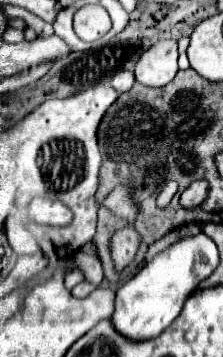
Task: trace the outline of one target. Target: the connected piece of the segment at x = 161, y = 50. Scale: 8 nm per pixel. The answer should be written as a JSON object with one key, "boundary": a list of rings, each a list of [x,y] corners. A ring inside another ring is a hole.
{"boundary":[[[162,40],[154,44],[136,62],[136,82],[150,88],[162,88],[164,84],[170,84],[178,72],[176,60],[176,40]]]}

